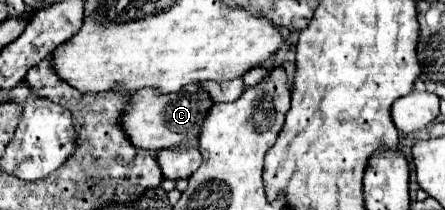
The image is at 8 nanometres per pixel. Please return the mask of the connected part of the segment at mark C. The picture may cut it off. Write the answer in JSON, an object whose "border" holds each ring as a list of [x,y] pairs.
{"border":[[[200,84],[184,86],[176,94],[162,94],[156,88],[142,88],[134,92],[124,112],[122,124],[130,142],[138,148],[162,150],[162,148],[174,148],[174,146],[196,146],[204,118],[212,108],[212,104],[214,102],[210,94],[206,94]]]}

